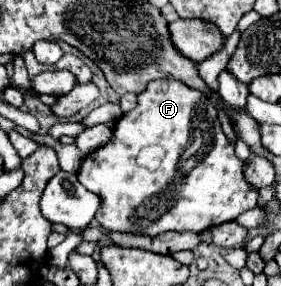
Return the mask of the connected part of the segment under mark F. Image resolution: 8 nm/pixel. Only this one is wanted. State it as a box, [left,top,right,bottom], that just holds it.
[78,79,258,237]

